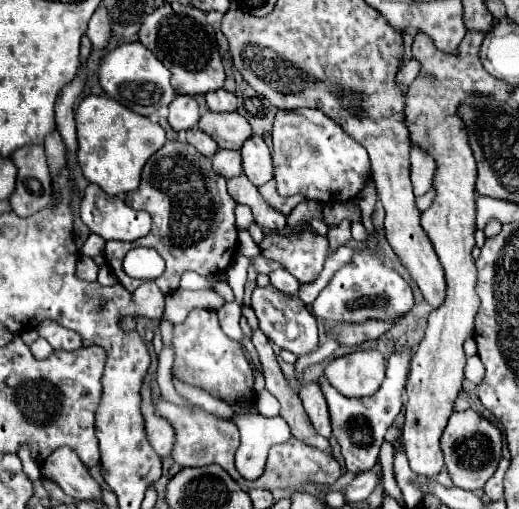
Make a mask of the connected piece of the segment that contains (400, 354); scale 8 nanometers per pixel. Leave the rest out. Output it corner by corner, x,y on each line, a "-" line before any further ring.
399,348
395,350
389,360
387,360
387,376
377,394
367,396
367,398
347,398
339,394
325,378
319,378
319,386
323,390
323,396
329,406
329,416
331,416
331,428
333,436
341,444
341,454
345,458
345,466
349,472
359,474
365,470
371,470
377,460
379,460
379,448
383,444
383,436
391,422
397,418
403,406
403,394
405,394
405,382
409,376
409,362
411,362
411,350
409,348

